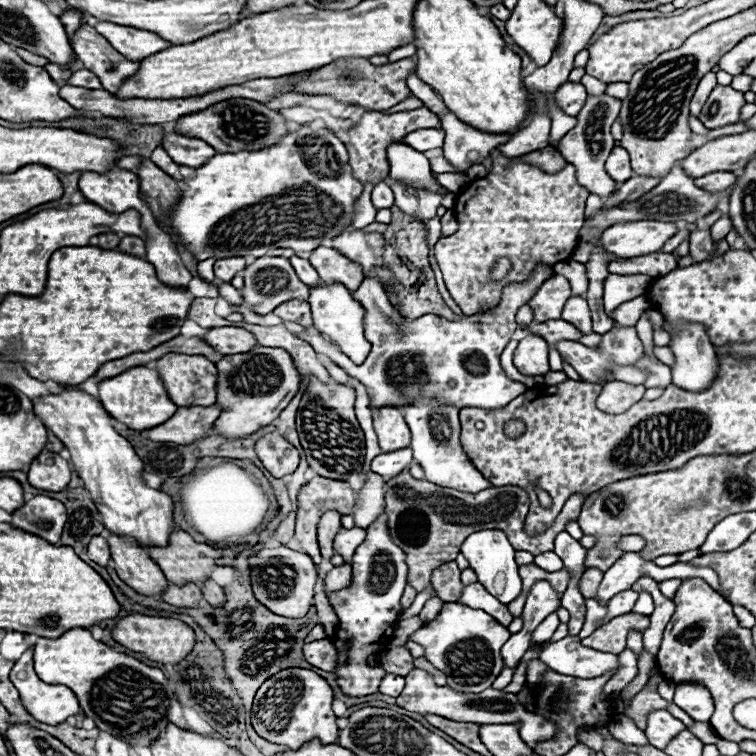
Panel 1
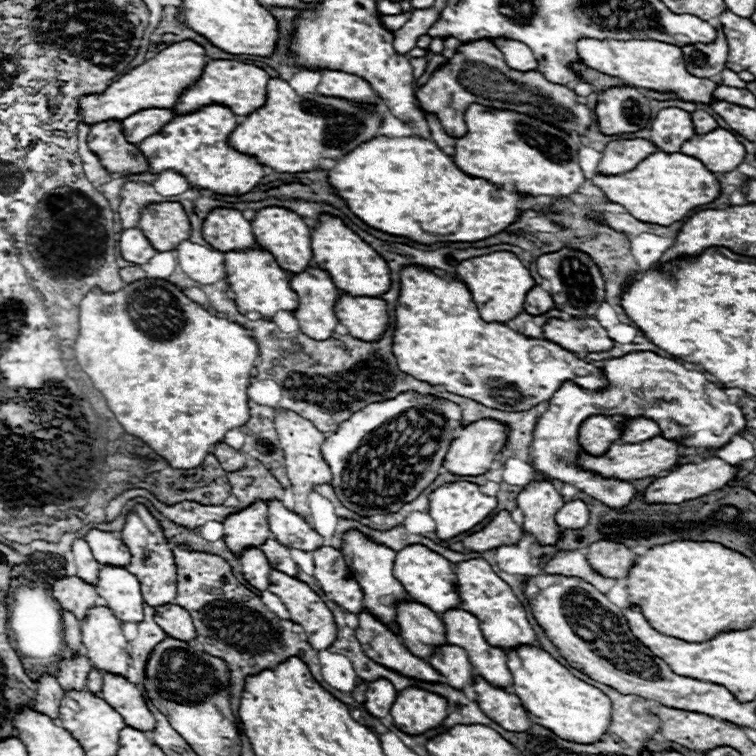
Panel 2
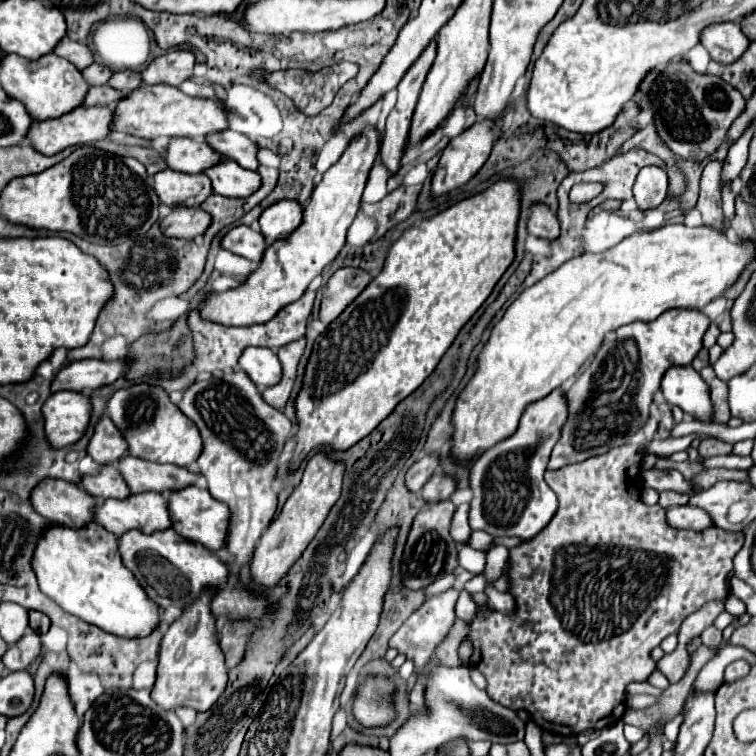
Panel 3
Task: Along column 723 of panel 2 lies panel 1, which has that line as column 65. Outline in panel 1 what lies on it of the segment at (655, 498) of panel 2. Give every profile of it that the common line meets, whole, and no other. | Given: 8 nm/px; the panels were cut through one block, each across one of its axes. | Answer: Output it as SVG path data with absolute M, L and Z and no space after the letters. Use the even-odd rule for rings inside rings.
M42 452L38 458L34 458L28 470L28 482L34 488L52 490L52 492L64 490L70 482L70 476L72 470L68 462L54 452Z

